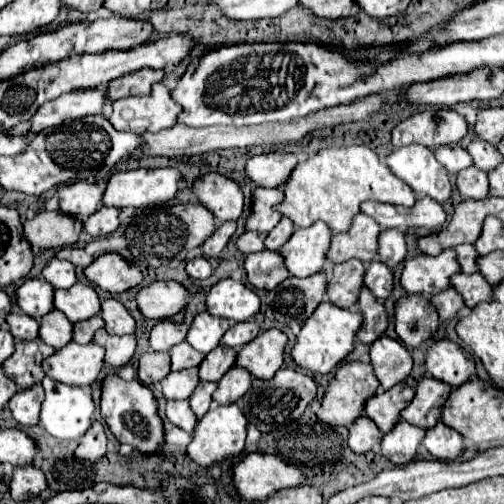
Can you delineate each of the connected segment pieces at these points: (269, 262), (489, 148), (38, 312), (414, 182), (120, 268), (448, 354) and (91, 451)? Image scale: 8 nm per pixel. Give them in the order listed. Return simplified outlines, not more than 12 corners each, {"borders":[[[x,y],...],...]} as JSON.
{"borders":[[[277,251],[245,257],[247,279],[275,289],[289,277]],[[479,137],[467,145],[475,167],[491,171],[503,161],[495,145]],[[27,279],[17,291],[17,305],[41,319],[53,309],[53,287]],[[407,145],[385,157],[417,197],[439,203],[451,181],[431,149]],[[119,253],[85,267],[103,291],[121,293],[141,281],[141,271]],[[441,339],[425,355],[425,371],[451,387],[475,373],[457,343]],[[93,421],[75,457],[97,461],[107,451],[105,429]]]}

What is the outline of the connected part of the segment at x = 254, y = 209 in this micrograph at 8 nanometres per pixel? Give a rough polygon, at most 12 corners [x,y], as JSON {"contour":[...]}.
{"contour":[[257,187],[245,231],[269,233],[281,213],[283,191]]}

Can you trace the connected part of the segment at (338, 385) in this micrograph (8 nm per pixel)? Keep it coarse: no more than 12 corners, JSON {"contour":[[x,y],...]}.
{"contour":[[361,361],[341,363],[317,419],[351,425],[379,381]]}

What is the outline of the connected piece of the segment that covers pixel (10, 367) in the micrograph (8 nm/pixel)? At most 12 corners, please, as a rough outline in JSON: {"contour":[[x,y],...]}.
{"contour":[[41,339],[17,341],[1,367],[27,389],[45,377],[41,361],[55,349]]}

